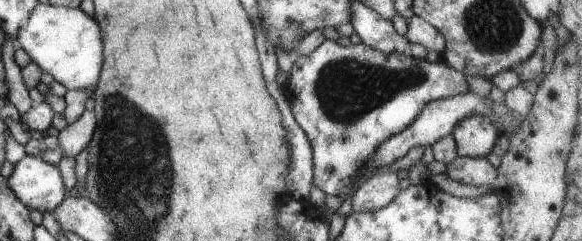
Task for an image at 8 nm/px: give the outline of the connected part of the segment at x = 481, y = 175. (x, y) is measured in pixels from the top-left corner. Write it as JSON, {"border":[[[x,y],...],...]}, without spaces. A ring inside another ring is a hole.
{"border":[[[455,157],[446,166],[447,175],[451,180],[473,186],[485,186],[495,180],[496,169],[487,158],[474,159],[471,157]]]}

